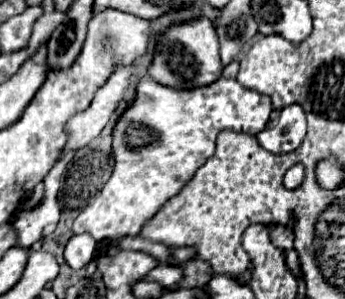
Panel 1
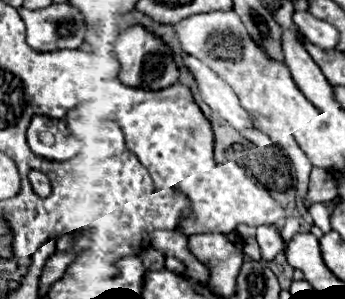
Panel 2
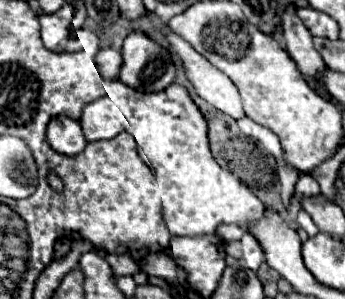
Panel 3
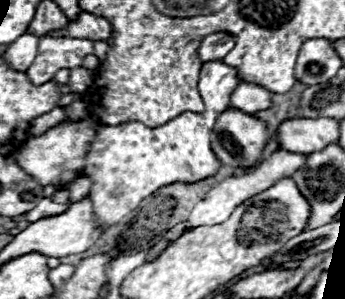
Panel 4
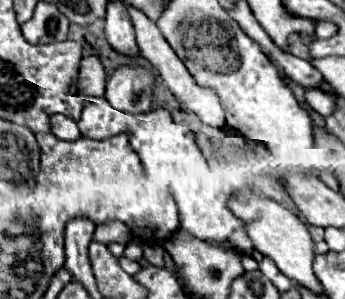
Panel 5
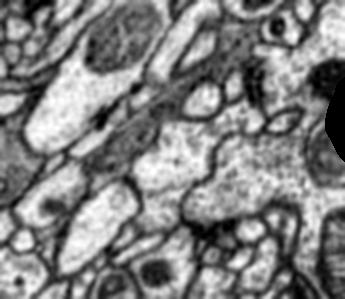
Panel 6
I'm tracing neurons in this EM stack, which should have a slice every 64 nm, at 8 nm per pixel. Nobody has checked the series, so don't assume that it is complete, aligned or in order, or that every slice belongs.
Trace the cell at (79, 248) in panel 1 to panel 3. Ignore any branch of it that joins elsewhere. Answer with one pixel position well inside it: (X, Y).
(253, 255)

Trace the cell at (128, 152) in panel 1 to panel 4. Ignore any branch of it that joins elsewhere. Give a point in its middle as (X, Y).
(133, 160)

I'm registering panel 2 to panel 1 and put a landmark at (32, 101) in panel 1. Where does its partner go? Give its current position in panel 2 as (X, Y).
(304, 100)

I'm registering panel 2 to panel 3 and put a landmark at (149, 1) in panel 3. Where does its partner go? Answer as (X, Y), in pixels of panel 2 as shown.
(145, 8)

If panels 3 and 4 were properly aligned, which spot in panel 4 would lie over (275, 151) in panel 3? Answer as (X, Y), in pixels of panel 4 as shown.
(142, 259)

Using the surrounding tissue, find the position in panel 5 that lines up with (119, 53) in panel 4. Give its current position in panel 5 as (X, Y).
(98, 215)

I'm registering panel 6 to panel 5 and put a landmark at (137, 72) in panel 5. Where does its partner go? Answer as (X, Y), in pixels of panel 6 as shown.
(190, 72)

